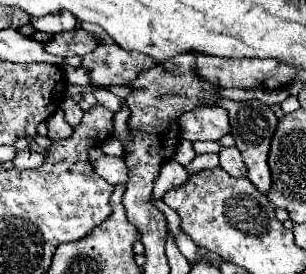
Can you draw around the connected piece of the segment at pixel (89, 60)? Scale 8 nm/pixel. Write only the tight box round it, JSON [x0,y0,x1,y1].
[83,41,155,84]

